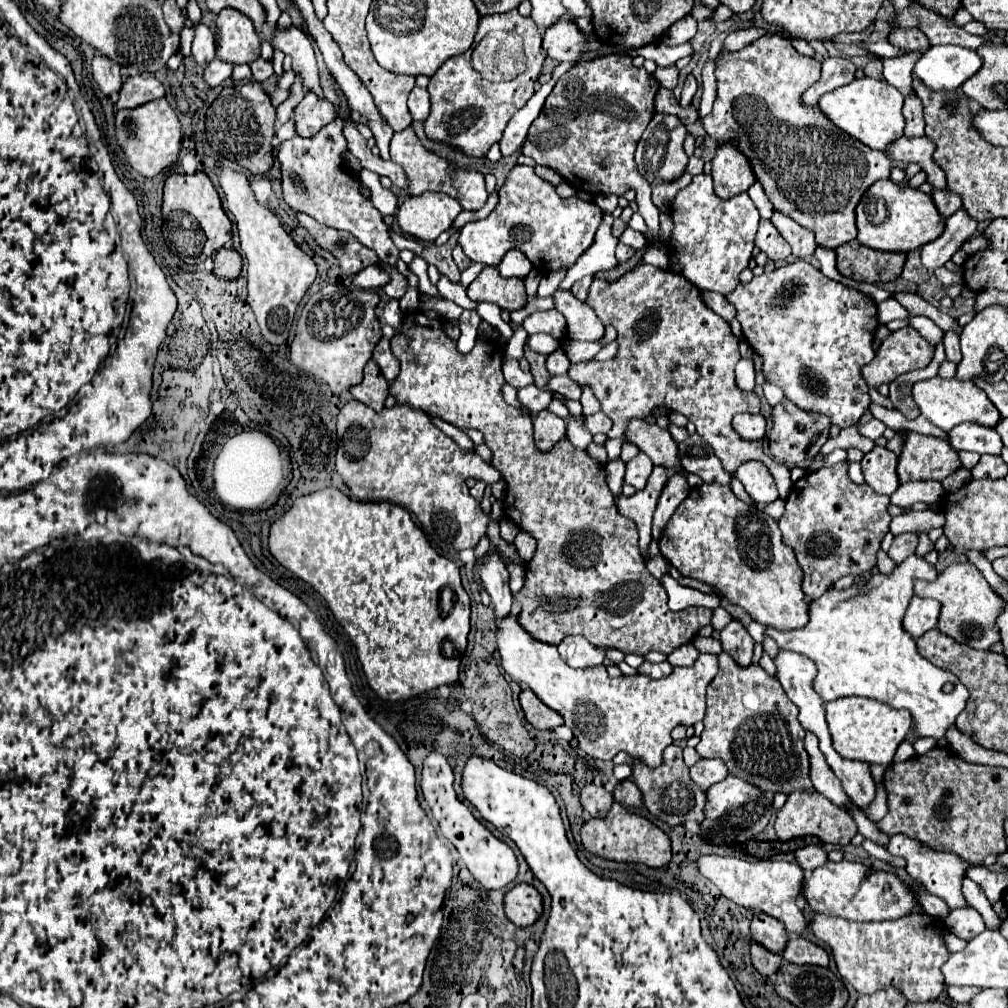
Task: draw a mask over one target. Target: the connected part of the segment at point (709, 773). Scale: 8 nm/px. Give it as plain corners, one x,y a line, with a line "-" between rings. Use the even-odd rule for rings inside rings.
700,759
696,765
690,767
690,779
702,791
706,791
710,785
722,781
726,775
728,775
728,769
726,769
724,761
720,761
720,759

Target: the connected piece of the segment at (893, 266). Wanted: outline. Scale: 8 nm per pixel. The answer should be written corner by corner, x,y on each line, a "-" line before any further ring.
854,239
836,249
836,261
838,271
844,277
860,283
878,283
878,281
894,281
902,273
906,255
874,251
870,247
860,245

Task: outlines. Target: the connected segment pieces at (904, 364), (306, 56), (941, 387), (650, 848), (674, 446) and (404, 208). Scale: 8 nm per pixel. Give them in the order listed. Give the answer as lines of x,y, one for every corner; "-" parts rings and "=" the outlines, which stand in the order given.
914,327
898,329
882,341
872,363
864,367
864,379
868,385
878,387
894,381
902,373
926,367
932,361
932,355
934,347
926,343
=
276,23
272,33
272,45
292,57
292,69
302,75
304,87
310,91
316,91
316,95
322,97
324,93
318,85
318,67
316,67
310,39
296,25
280,29
=
932,377
928,381
918,381
912,387
912,397
916,405
920,407
920,415
924,415
932,425
948,431
964,421
986,425
986,427
996,427
1000,413
992,405
992,401
986,397
986,393
976,387
972,381
956,381
956,379
942,379
942,377
=
614,801
612,809
604,819
598,819
598,817
588,819
580,829
580,837
582,837
584,849
614,861
644,863
648,867
664,867
670,863
670,857
672,857
670,837
660,827
656,827
650,819
628,811
618,801
=
636,419
630,421
626,437
630,443
638,445
640,451
646,453
654,465
662,465
670,473
684,473
678,443
670,435
670,431
660,429
658,425
648,425
642,419
=
426,191
418,197
406,197
398,207
396,219
404,233
420,241
434,241
452,225
460,211
462,207
456,199

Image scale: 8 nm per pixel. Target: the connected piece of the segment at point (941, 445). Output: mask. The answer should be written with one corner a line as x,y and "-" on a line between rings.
910,431
898,457
898,479
900,483
918,479
942,481
960,465
958,453
948,441

